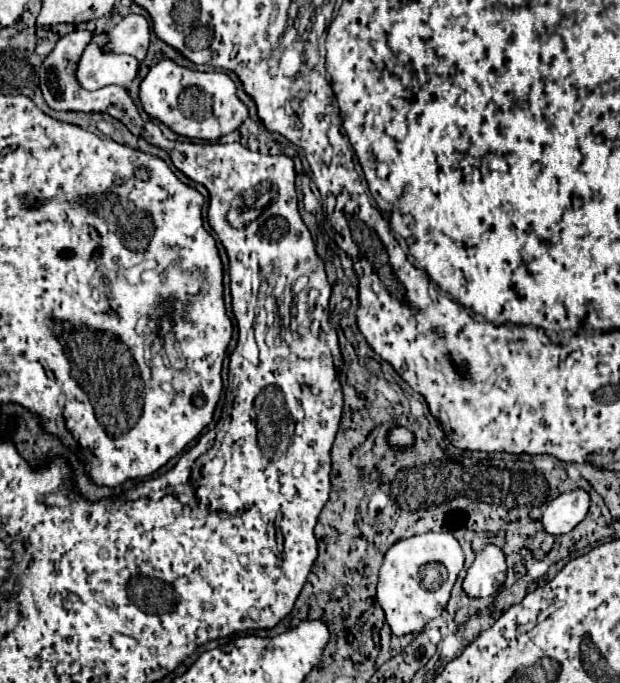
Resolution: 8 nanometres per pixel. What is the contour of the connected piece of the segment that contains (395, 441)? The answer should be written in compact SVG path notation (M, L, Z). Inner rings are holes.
M395 427L389 433L389 443L395 445L395 447L405 447L405 445L413 443L413 435L407 429L403 429L403 427Z

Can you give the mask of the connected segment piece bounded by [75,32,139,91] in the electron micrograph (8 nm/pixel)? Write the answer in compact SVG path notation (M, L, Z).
M94 34L83 57L77 65L77 81L83 89L95 91L105 85L126 85L138 72L139 62L130 55L105 53L99 49L99 40L107 40L108 34Z

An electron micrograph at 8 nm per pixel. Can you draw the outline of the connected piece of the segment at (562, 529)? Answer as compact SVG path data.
M573 489L561 493L557 499L553 499L545 513L543 513L543 527L551 535L563 535L569 533L575 525L579 525L587 511L589 511L591 497L585 489Z

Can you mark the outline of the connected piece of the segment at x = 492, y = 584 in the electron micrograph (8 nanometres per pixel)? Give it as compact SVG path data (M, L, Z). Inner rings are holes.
M487 545L467 569L467 575L463 579L463 591L469 597L489 597L497 593L499 587L505 583L505 573L507 565L501 547Z

